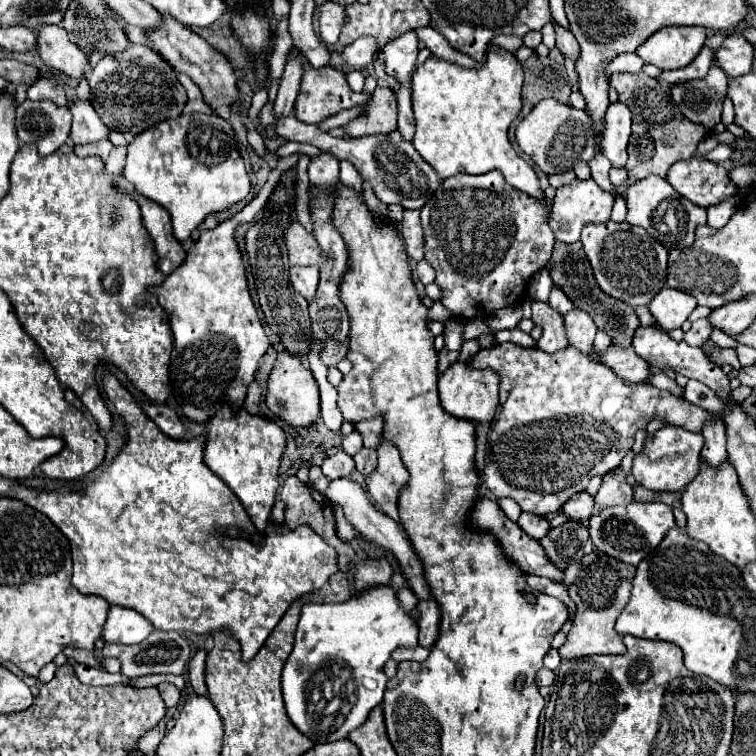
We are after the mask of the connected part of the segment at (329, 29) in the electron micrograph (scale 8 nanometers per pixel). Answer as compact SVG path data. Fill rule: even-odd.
M327 1L327 3L321 5L321 13L319 13L319 37L323 39L323 43L327 47L333 47L337 43L337 39L339 39L341 17L345 17L343 5L339 5L335 1Z

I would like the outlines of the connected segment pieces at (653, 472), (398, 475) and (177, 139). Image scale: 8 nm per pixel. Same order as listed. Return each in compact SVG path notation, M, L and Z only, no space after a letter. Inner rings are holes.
M667 425L653 437L647 437L643 451L633 459L631 475L639 485L651 491L683 491L689 481L699 473L699 453L705 445L701 433L689 433L687 429Z
M385 437L381 439L381 445L377 447L379 453L379 467L373 475L367 477L367 491L371 493L373 501L379 505L379 509L389 515L395 523L399 523L399 493L409 481L409 473L405 465L401 463L399 449L393 447L391 441Z
M181 113L177 119L145 129L127 145L123 175L139 195L169 211L177 241L187 239L209 213L223 211L245 199L251 187L245 163L237 151L235 131L217 113ZM211 143L219 145L219 153L211 151Z

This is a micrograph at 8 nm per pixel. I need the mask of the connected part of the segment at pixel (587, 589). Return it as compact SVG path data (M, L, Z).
M593 549L581 559L581 573L577 575L575 583L569 585L569 597L577 605L577 615L573 621L571 631L567 633L565 645L559 649L559 655L565 659L575 659L593 653L607 653L607 655L621 655L625 653L625 645L619 633L615 633L613 625L619 617L621 609L627 605L631 597L631 581L635 577L635 567L623 563L619 559L609 557L601 549Z

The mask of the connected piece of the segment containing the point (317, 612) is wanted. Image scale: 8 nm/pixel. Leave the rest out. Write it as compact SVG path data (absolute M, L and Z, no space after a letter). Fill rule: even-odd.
M377 585L377 587L369 587L369 589L361 591L359 595L351 597L349 601L343 601L343 603L321 603L321 605L307 603L307 605L303 605L301 619L299 619L299 631L295 633L293 651L283 667L281 685L283 685L285 709L287 709L291 723L303 735L307 735L315 745L345 739L349 735L349 731L363 725L369 711L383 701L383 693L387 689L387 675L385 675L383 667L389 661L389 655L397 647L407 647L407 649L417 647L417 633L419 633L419 615L417 615L419 603L417 601L419 601L417 595L409 587L401 587L395 591L391 585ZM329 665L339 665L337 673L341 671L341 679L339 679L339 675L333 677L329 673ZM325 683L331 683L331 685L337 683L335 691L339 691L339 695L335 695L335 691L333 691L333 697L327 701L321 715L315 717L315 705L323 699Z

